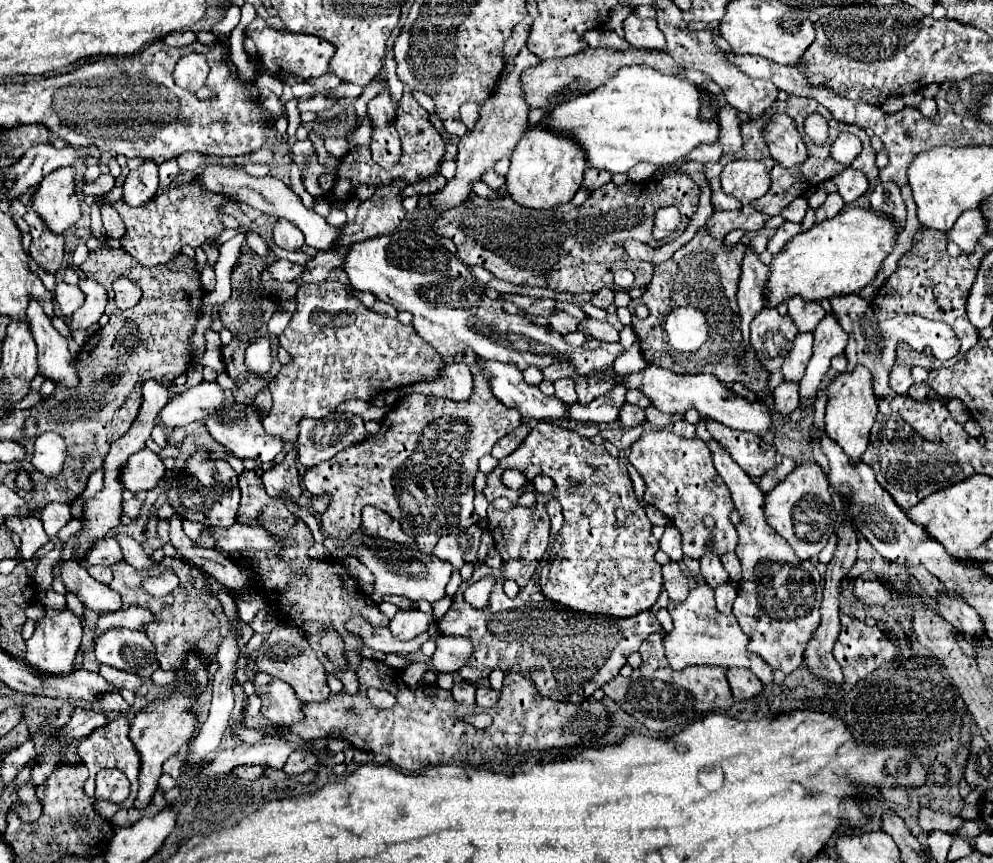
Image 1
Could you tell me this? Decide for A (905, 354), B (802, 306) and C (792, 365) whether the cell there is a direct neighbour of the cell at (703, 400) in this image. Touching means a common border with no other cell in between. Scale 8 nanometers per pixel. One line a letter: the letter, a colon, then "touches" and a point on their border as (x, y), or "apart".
A: apart
B: apart
C: apart

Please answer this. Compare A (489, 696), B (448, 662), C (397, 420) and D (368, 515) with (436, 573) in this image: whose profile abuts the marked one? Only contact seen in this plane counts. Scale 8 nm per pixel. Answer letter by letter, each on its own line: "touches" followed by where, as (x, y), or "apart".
A: apart
B: apart
C: touches (422, 551)
D: touches (403, 544)

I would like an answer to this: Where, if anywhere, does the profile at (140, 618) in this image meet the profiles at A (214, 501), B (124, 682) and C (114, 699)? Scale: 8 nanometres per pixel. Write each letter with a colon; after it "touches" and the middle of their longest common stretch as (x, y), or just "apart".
A: apart
B: apart
C: apart

